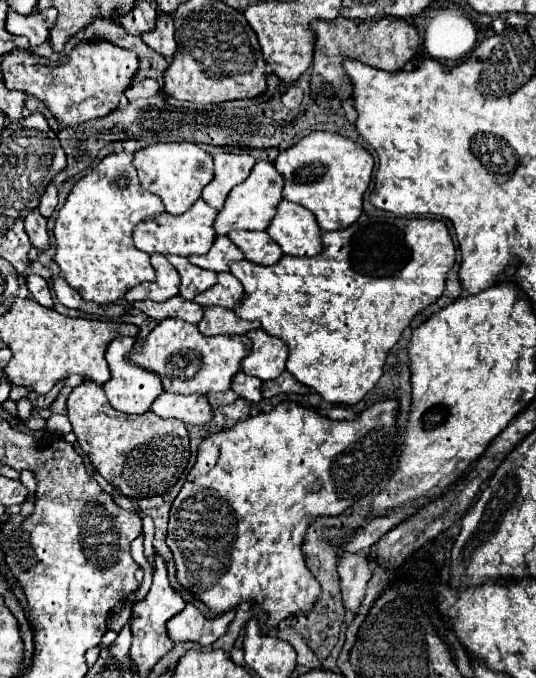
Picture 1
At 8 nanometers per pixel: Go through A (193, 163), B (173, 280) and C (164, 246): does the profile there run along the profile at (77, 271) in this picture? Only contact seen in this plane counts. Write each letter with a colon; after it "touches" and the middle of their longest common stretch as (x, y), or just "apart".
A: touches (143, 187)
B: touches (145, 281)
C: touches (133, 229)

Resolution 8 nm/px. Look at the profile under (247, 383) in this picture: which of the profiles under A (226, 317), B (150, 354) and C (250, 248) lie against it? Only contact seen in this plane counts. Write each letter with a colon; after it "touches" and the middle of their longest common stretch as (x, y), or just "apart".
A: apart
B: touches (233, 377)
C: apart

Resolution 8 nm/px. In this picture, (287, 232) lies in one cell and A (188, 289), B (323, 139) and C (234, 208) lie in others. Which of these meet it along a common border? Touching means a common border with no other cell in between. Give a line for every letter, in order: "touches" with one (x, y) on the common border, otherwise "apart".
A: apart
B: touches (306, 209)
C: touches (274, 214)

